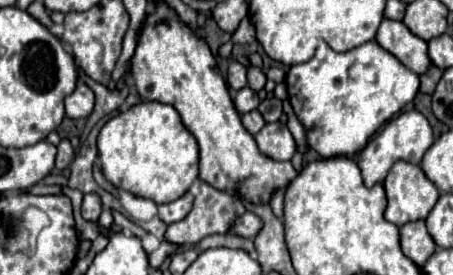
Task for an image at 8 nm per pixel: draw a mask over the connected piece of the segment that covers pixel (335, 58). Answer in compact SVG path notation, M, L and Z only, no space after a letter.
M376 41L336 53L326 43L316 55L286 73L286 89L298 121L304 125L308 147L320 157L354 155L418 93L418 75L404 67Z

